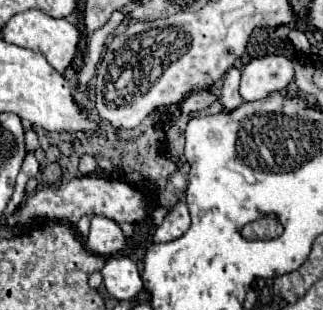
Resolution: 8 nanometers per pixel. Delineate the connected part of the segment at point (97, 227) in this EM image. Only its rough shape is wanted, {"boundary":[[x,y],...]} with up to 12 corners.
{"boundary":[[95,215],[87,249],[109,257],[123,249],[125,235],[107,217]]}

